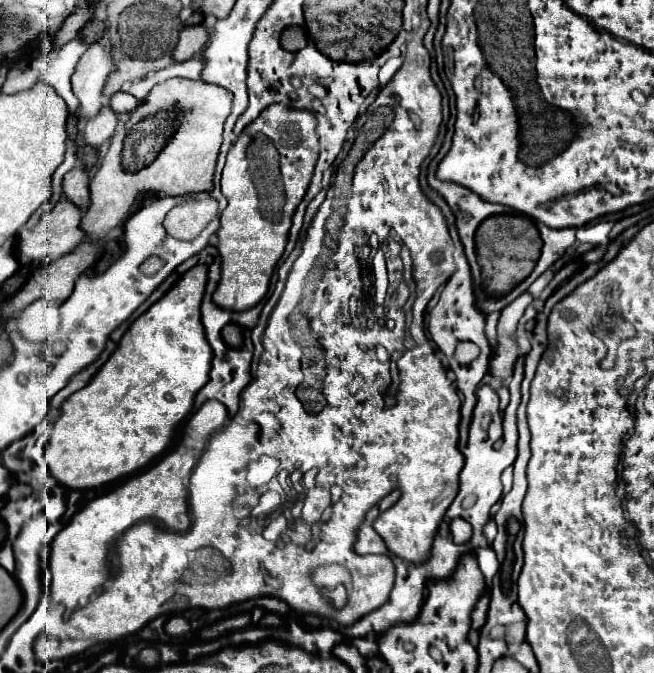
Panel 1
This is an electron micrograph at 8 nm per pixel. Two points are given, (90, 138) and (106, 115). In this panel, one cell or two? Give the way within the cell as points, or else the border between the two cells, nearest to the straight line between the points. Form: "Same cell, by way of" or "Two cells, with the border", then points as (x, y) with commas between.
Same cell, by way of (95, 127)

